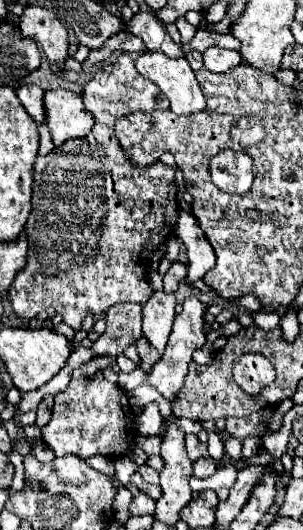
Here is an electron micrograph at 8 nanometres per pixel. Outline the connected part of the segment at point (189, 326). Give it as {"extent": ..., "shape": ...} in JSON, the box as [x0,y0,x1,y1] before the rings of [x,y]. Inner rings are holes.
{"extent":[118,296,206,402],"shape":[[[188,296],[186,302],[184,302],[182,314],[178,314],[176,320],[174,320],[174,328],[172,328],[172,334],[168,338],[168,344],[166,344],[166,350],[164,350],[162,358],[152,366],[150,372],[144,372],[142,368],[136,368],[136,370],[132,370],[132,372],[127,374],[121,372],[118,376],[118,386],[124,392],[131,392],[134,388],[146,382],[152,388],[156,388],[168,402],[174,402],[174,396],[182,390],[182,380],[186,378],[186,372],[188,372],[188,364],[192,360],[192,354],[196,350],[200,350],[204,346],[204,342],[206,342],[202,316],[204,316],[204,304],[196,296]]]}

